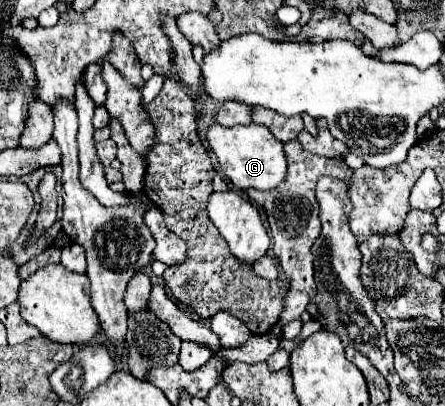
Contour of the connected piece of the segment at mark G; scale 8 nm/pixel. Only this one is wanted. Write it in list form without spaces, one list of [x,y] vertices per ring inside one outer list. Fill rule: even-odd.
[[[215,123],[207,131],[207,141],[221,165],[223,175],[243,191],[247,189],[273,191],[279,183],[287,179],[287,157],[283,151],[283,143],[279,143],[267,127],[251,123],[227,129]]]

